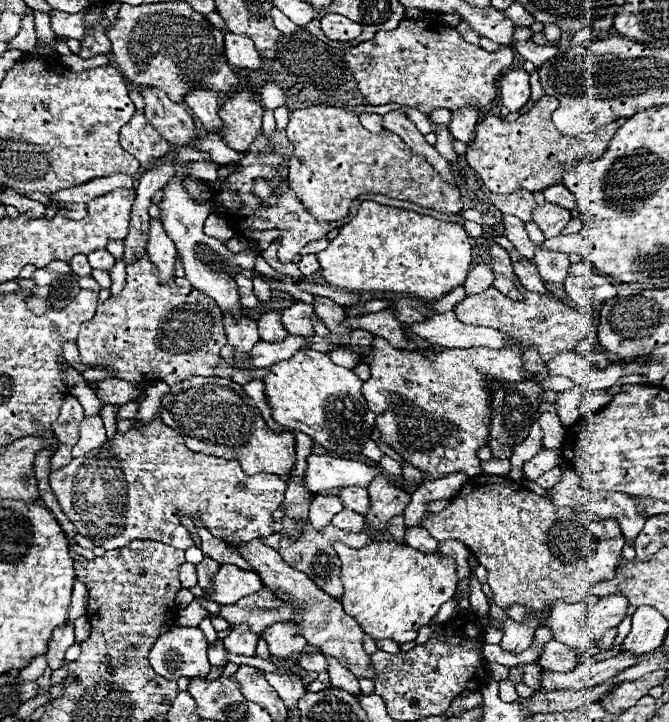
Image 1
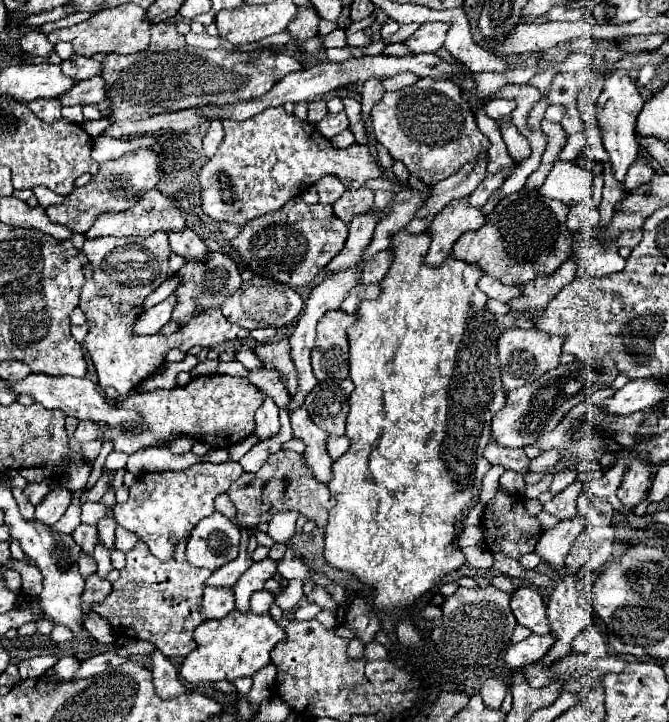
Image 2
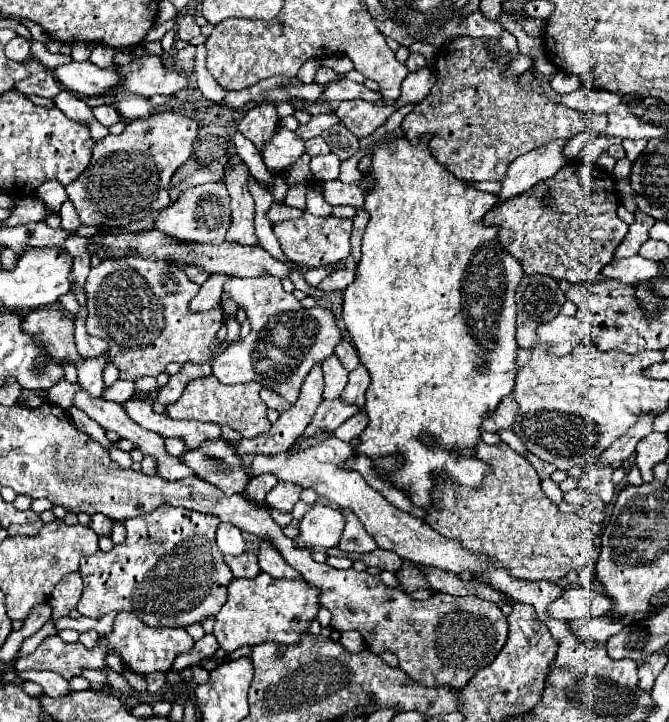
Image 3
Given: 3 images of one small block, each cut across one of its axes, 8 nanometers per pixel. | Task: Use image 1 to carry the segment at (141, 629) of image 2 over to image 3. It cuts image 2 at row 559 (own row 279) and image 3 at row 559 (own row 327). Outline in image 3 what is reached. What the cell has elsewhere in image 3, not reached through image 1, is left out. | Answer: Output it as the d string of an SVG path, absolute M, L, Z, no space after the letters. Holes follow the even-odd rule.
M160 506L154 512L150 512L148 516L136 516L132 520L126 520L124 522L126 540L122 544L114 546L110 552L98 550L92 556L84 556L80 560L80 576L84 578L84 592L82 592L82 598L78 602L78 612L82 616L88 616L88 618L102 618L102 616L106 616L110 612L134 612L148 626L170 626L170 628L186 628L188 624L200 624L206 618L214 618L216 612L220 612L220 608L222 608L222 604L226 600L226 588L232 582L232 572L224 564L222 552L216 548L216 540L214 540L218 524L220 524L220 520L216 520L216 516L204 516L204 514L192 512L188 508L176 508L176 506Z

